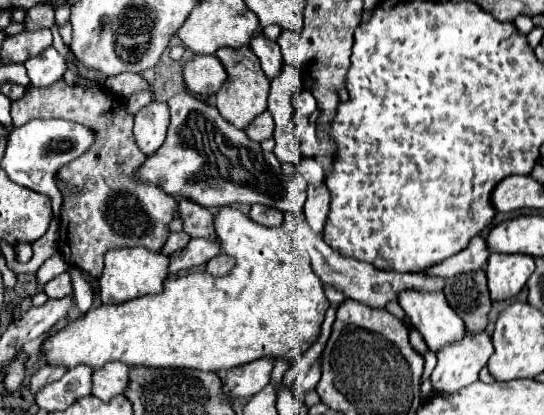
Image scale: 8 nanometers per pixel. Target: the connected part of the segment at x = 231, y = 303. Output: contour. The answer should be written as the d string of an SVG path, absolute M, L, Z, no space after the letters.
M220 206L214 216L220 250L236 258L232 274L214 277L207 272L191 272L186 276L168 276L164 290L158 294L140 296L120 304L100 304L90 308L84 316L70 320L56 332L50 332L42 342L42 362L50 366L64 366L72 370L86 364L92 370L104 368L106 362L118 360L128 366L146 368L194 368L194 370L230 370L234 366L252 362L256 358L290 358L296 362L320 334L328 300L322 282L314 276L310 258L298 248L292 230L304 226L304 218L288 212L284 224L264 228L248 214L232 206Z

